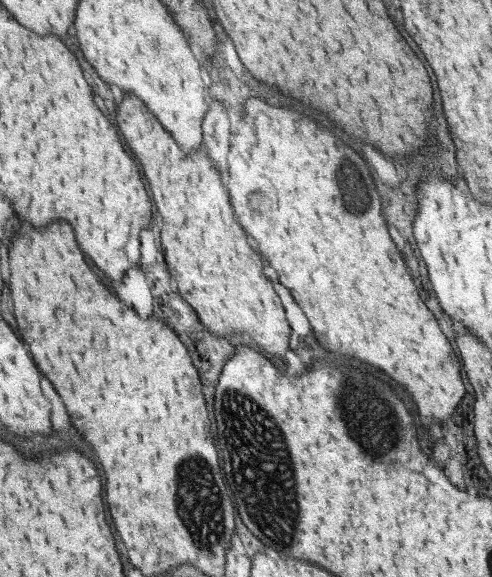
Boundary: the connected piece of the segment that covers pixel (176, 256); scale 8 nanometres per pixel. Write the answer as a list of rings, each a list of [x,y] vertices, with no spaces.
[[[124,96],[118,106],[116,122],[120,134],[140,162],[142,174],[148,181],[156,212],[162,216],[163,226],[160,240],[163,255],[167,262],[169,273],[177,282],[180,296],[197,312],[199,321],[205,329],[214,336],[222,337],[228,334],[246,334],[263,354],[276,363],[285,364],[285,352],[289,349],[288,339],[290,325],[285,317],[285,310],[280,297],[274,292],[273,276],[266,270],[264,258],[256,254],[257,250],[234,217],[234,210],[230,207],[228,194],[224,193],[226,177],[215,166],[202,144],[192,156],[186,156],[178,143],[172,138],[168,130],[146,108],[146,105],[135,96]]]

